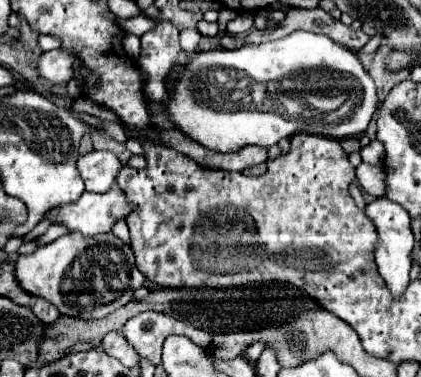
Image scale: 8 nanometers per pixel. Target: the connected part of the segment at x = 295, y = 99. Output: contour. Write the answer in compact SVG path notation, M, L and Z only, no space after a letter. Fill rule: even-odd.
M293 31L281 39L259 45L243 45L235 51L195 53L191 63L185 67L185 73L177 81L167 105L171 121L177 125L177 129L203 147L231 153L245 145L269 149L281 139L289 139L297 133L323 135L331 139L357 137L365 133L373 113L377 111L379 99L371 75L353 51L331 41L327 35Z

